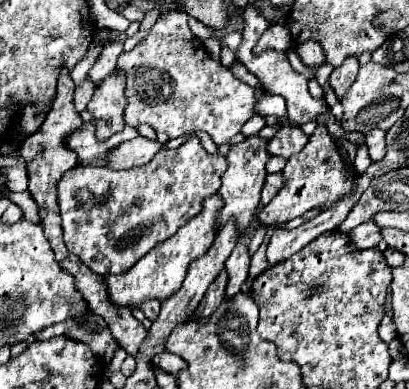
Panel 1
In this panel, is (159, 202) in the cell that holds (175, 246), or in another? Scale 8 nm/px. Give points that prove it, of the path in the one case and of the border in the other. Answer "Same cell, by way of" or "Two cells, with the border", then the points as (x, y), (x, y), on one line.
Two cells, with the border (155, 247), (159, 242), (164, 242), (171, 238), (187, 222)

